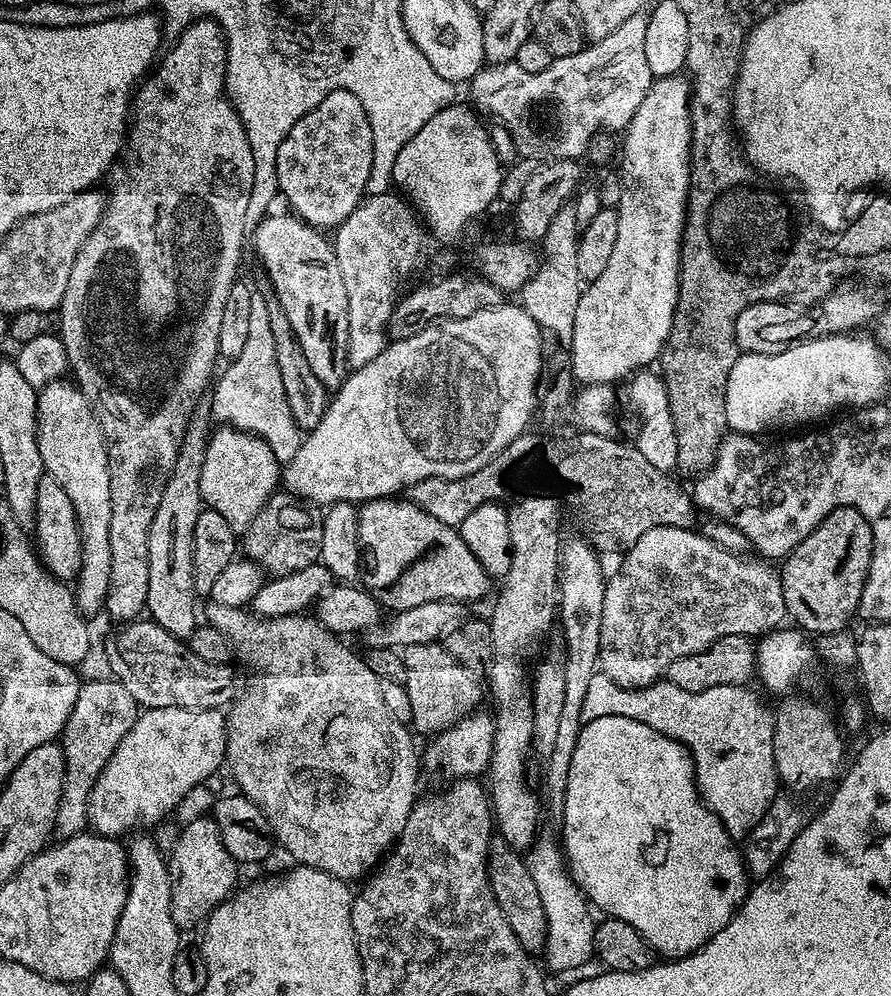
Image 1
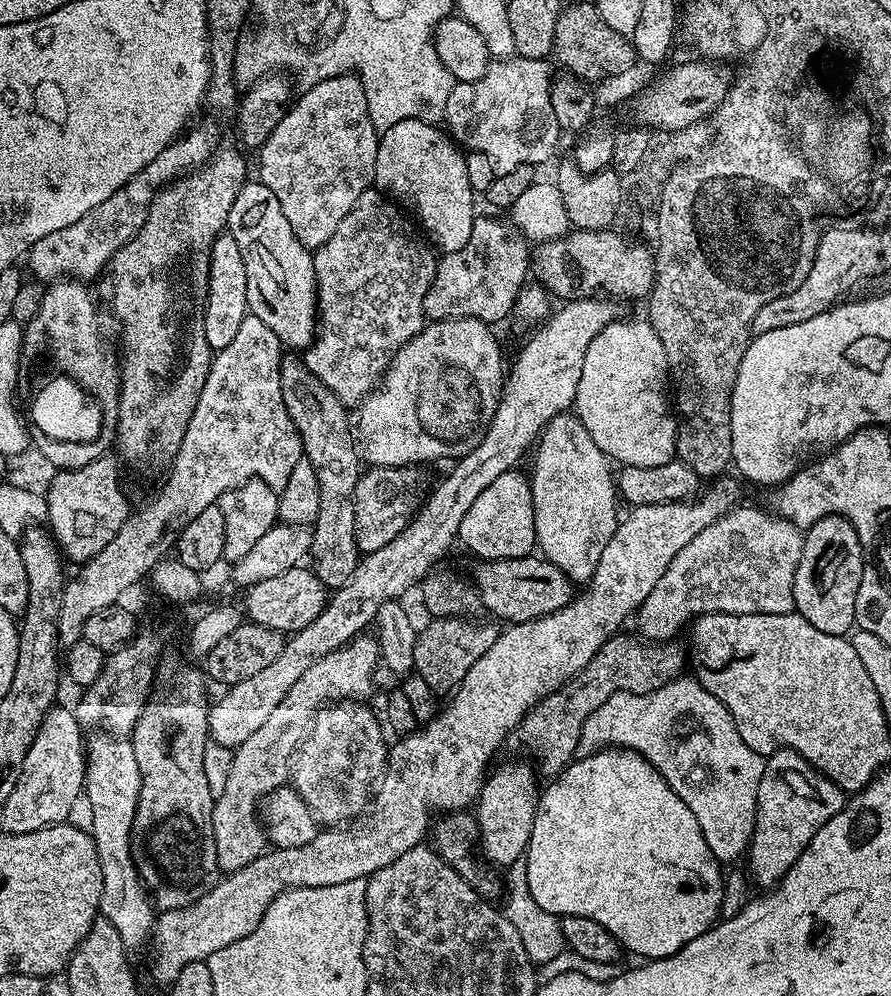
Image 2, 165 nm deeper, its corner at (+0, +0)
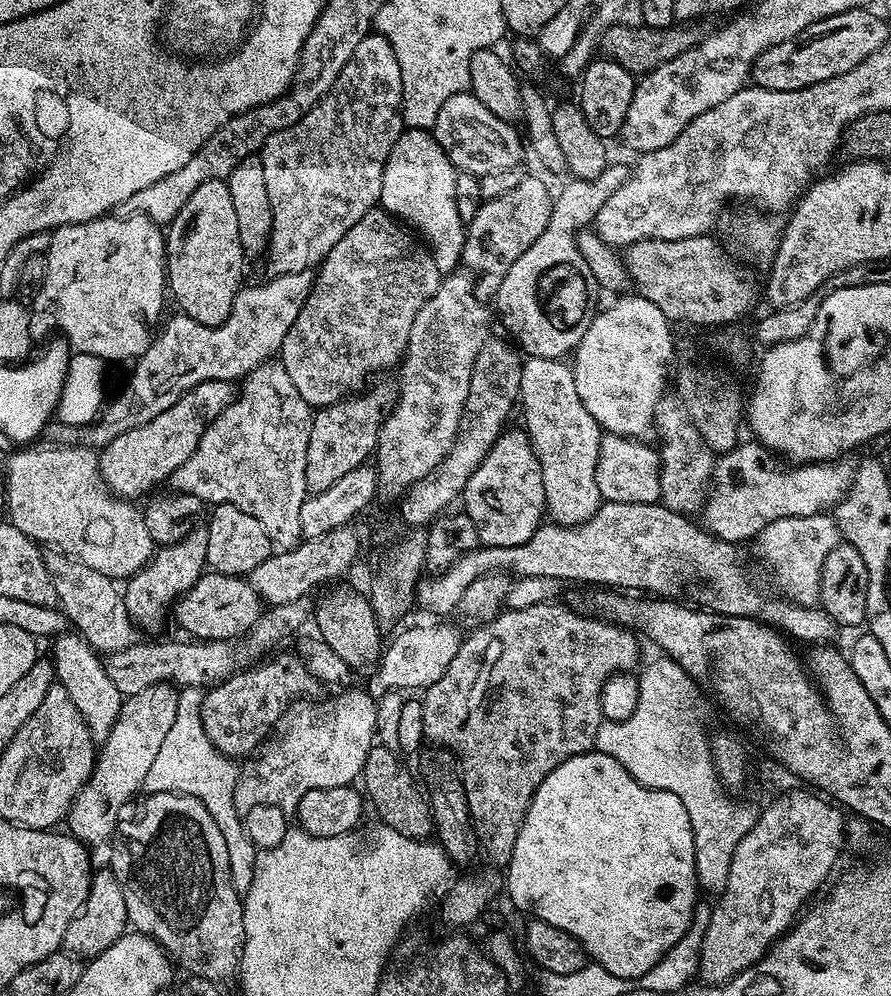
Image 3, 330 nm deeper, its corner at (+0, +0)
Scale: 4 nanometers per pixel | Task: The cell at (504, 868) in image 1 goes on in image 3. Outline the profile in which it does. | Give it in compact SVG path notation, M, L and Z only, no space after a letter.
M379 742L373 743L364 763L362 781L364 780L365 789L363 788L363 791L371 807L372 804L376 807L376 812L380 815L379 823L383 827L398 830L398 834L406 834L415 840L429 839L434 832L431 807L425 793L418 787L417 781L415 784L411 774L400 765L399 758L401 759L393 749L386 748Z

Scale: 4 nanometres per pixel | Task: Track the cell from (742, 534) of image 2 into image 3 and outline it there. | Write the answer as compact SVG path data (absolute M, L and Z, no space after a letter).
M828 514L778 518L778 522L770 522L770 526L763 528L754 540L761 558L772 567L774 575L780 576L780 584L784 587L783 595L793 603L807 608L819 605L822 566L830 550L834 550L840 543L840 528Z

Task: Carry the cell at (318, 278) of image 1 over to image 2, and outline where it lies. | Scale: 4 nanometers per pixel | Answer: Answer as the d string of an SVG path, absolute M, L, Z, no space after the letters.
M249 179L248 183L238 190L238 198L234 198L234 206L230 206L227 235L238 242L238 250L242 250L242 258L246 266L246 302L251 315L262 318L270 330L280 339L281 345L288 350L307 350L318 335L318 305L316 302L316 270L312 261L313 253L294 234L282 206L270 186L261 184L259 179Z

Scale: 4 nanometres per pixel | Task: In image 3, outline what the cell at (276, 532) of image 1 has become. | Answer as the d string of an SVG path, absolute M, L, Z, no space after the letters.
M395 383L375 384L347 400L315 409L310 426L310 446L306 446L306 486L309 493L334 486L338 478L361 467L367 461L364 459L375 453L380 427L389 407L395 404L398 391Z

